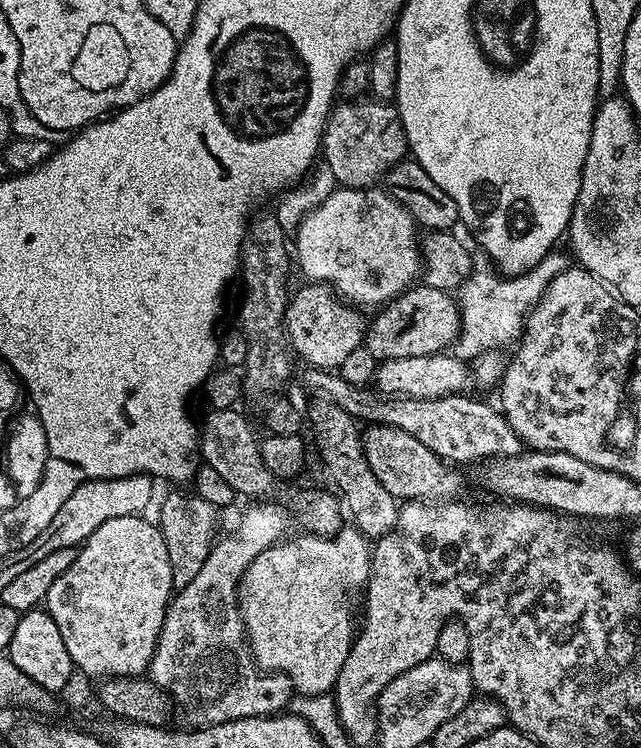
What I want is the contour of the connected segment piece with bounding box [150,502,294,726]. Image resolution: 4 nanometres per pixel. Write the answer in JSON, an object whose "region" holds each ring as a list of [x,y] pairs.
{"region":[[[252,502],[248,509],[240,516],[240,521],[236,524],[236,529],[229,536],[221,535],[215,541],[210,550],[210,554],[206,558],[206,562],[202,562],[202,570],[198,570],[198,575],[190,582],[190,586],[179,589],[168,601],[168,609],[166,610],[166,618],[162,622],[162,630],[158,634],[158,646],[154,650],[154,658],[152,659],[152,667],[150,669],[150,679],[153,684],[158,685],[168,693],[171,703],[176,704],[184,711],[185,725],[188,726],[207,726],[209,724],[221,724],[227,720],[241,720],[243,716],[246,718],[254,718],[255,716],[275,716],[283,713],[289,707],[289,701],[294,696],[294,689],[291,681],[282,672],[270,672],[260,667],[252,657],[249,651],[249,638],[246,635],[246,627],[244,625],[243,614],[240,612],[240,584],[246,570],[250,566],[250,562],[254,562],[254,558],[258,558],[258,554],[262,554],[262,550],[273,548],[275,544],[281,543],[285,539],[284,531],[288,528],[288,512],[280,504],[268,504],[272,502]]]}

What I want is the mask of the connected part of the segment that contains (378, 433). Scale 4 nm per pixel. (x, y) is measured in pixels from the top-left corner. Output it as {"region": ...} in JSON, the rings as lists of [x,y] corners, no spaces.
{"region":[[[373,424],[362,432],[366,462],[377,475],[382,486],[396,497],[397,501],[426,500],[429,502],[447,502],[459,497],[464,488],[464,476],[448,460],[424,446],[404,430],[392,425]]]}

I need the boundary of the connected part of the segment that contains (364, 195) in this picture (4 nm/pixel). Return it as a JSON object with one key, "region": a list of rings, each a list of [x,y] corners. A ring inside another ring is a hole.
{"region":[[[351,186],[337,187],[335,192],[332,192],[325,200],[320,201],[303,220],[299,221],[296,232],[296,240],[294,236],[294,264],[300,267],[300,272],[308,282],[317,284],[330,285],[333,293],[337,297],[343,298],[347,303],[355,306],[357,309],[365,310],[364,308],[372,308],[371,310],[379,309],[381,306],[388,304],[405,292],[410,287],[413,287],[414,281],[421,275],[422,272],[422,252],[418,247],[418,236],[416,240],[416,232],[418,233],[418,225],[412,219],[412,215],[405,209],[393,196],[388,195],[387,191],[381,190],[379,187],[373,186],[370,188],[353,188]]]}

